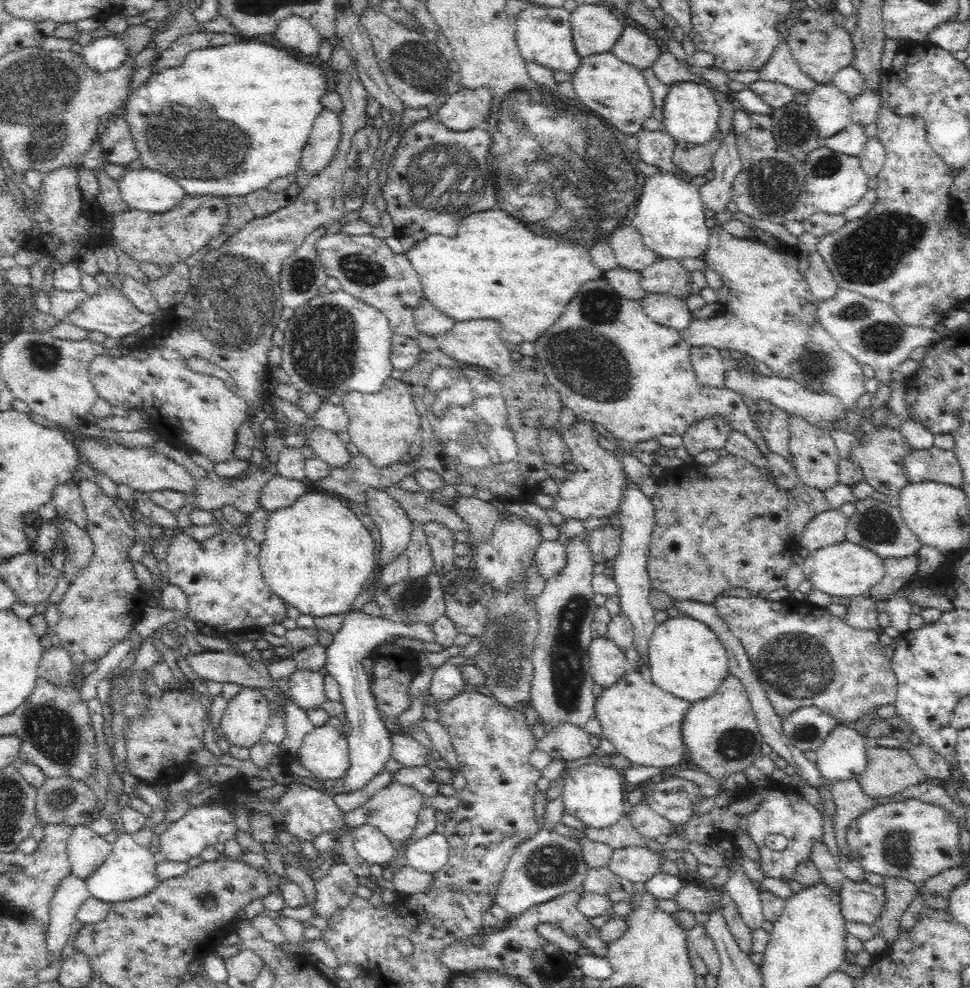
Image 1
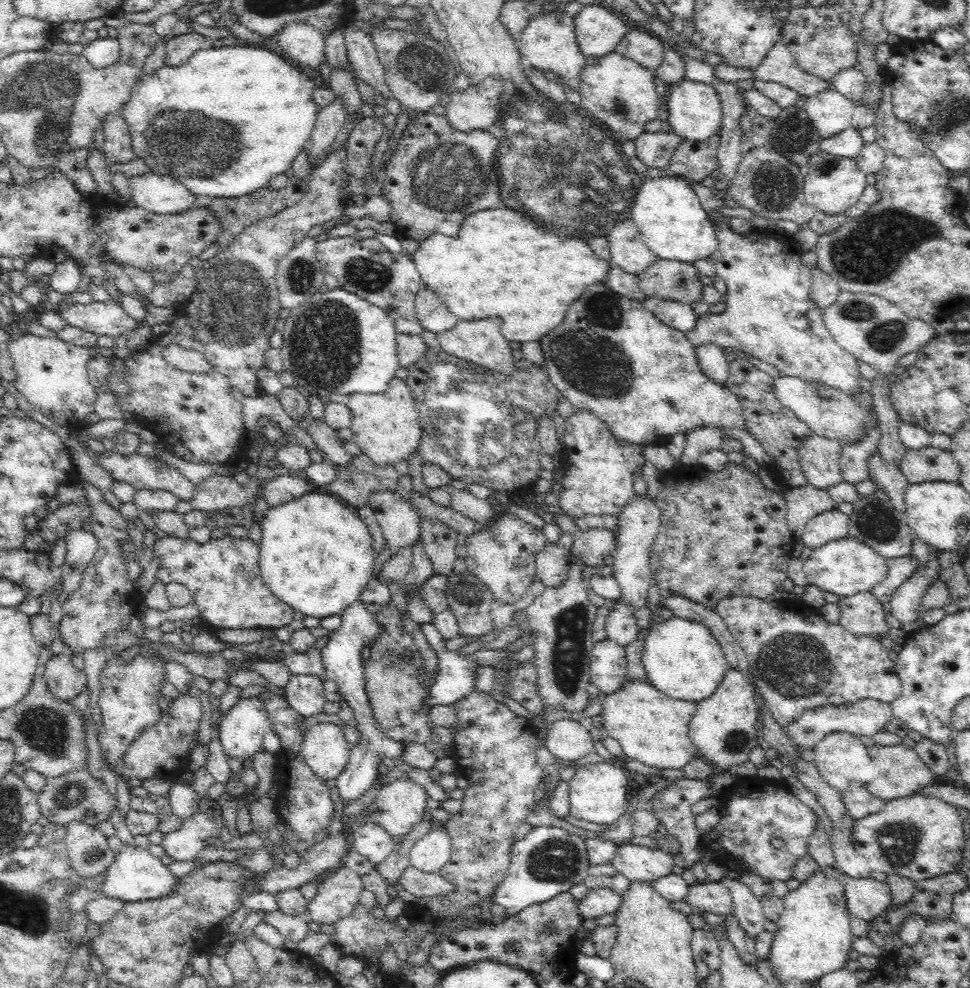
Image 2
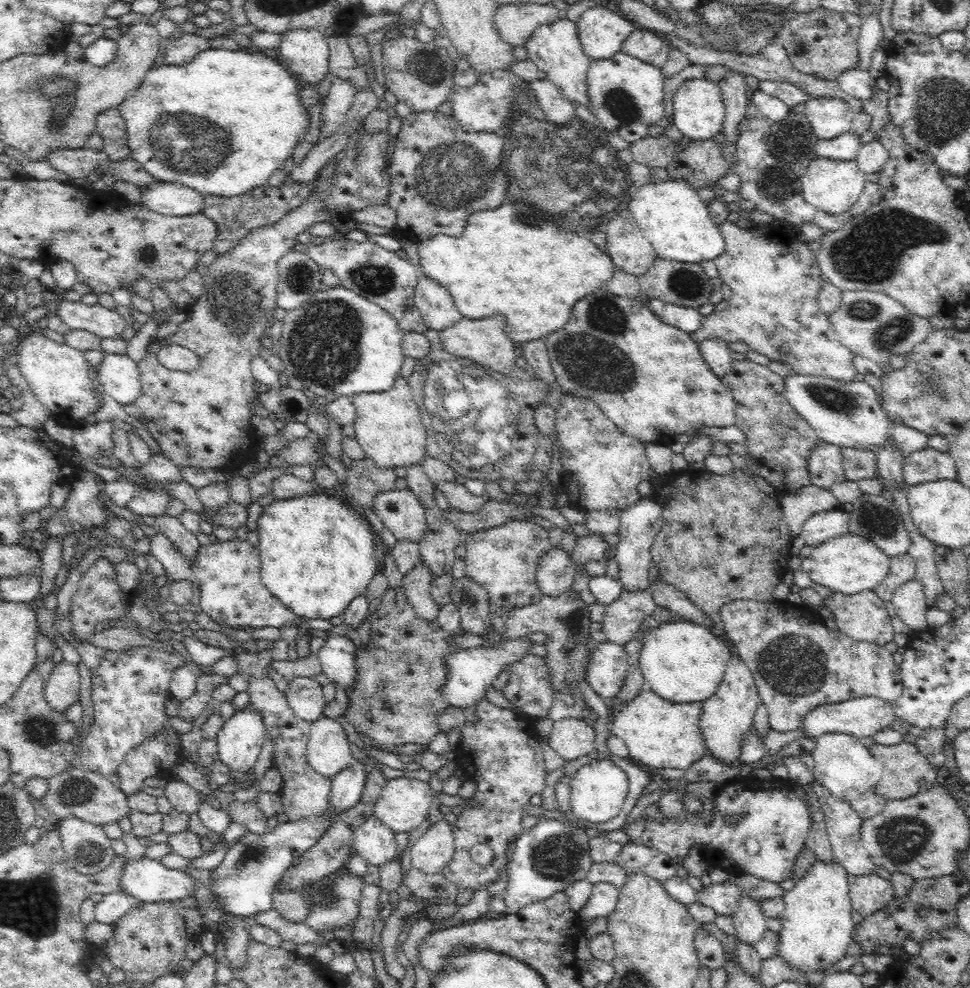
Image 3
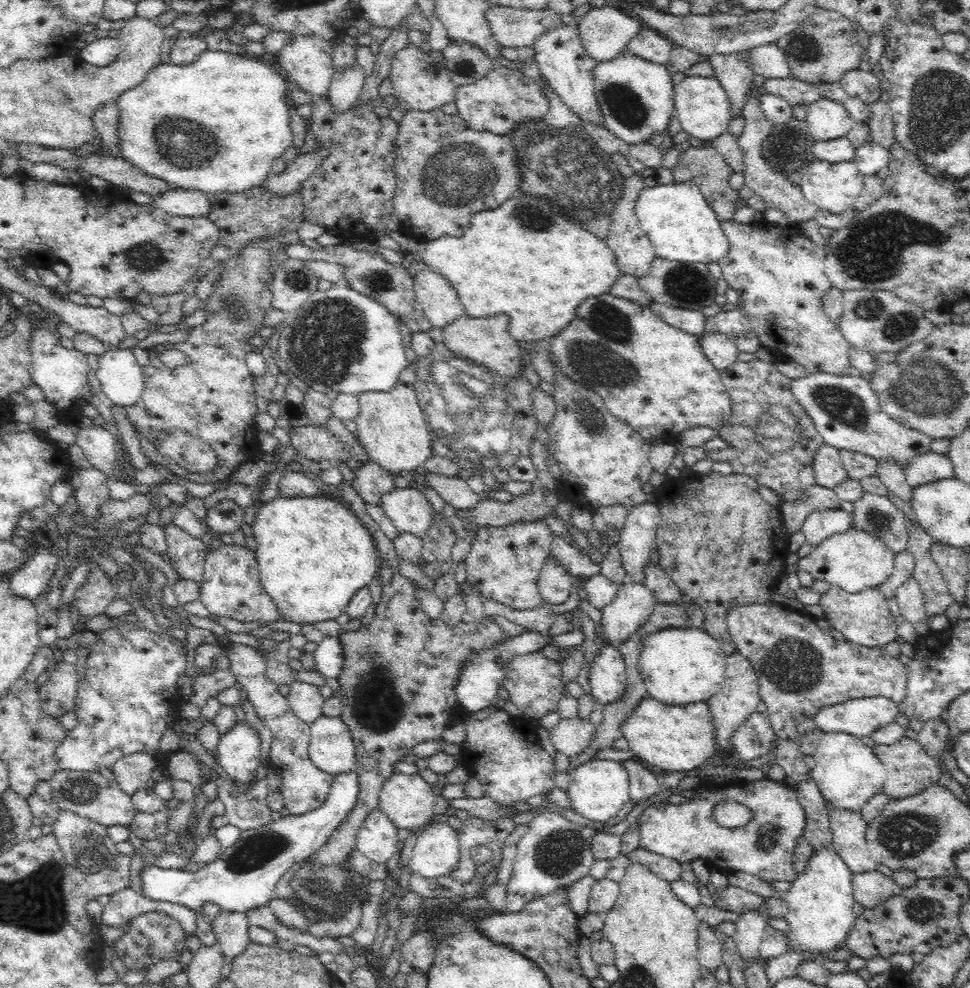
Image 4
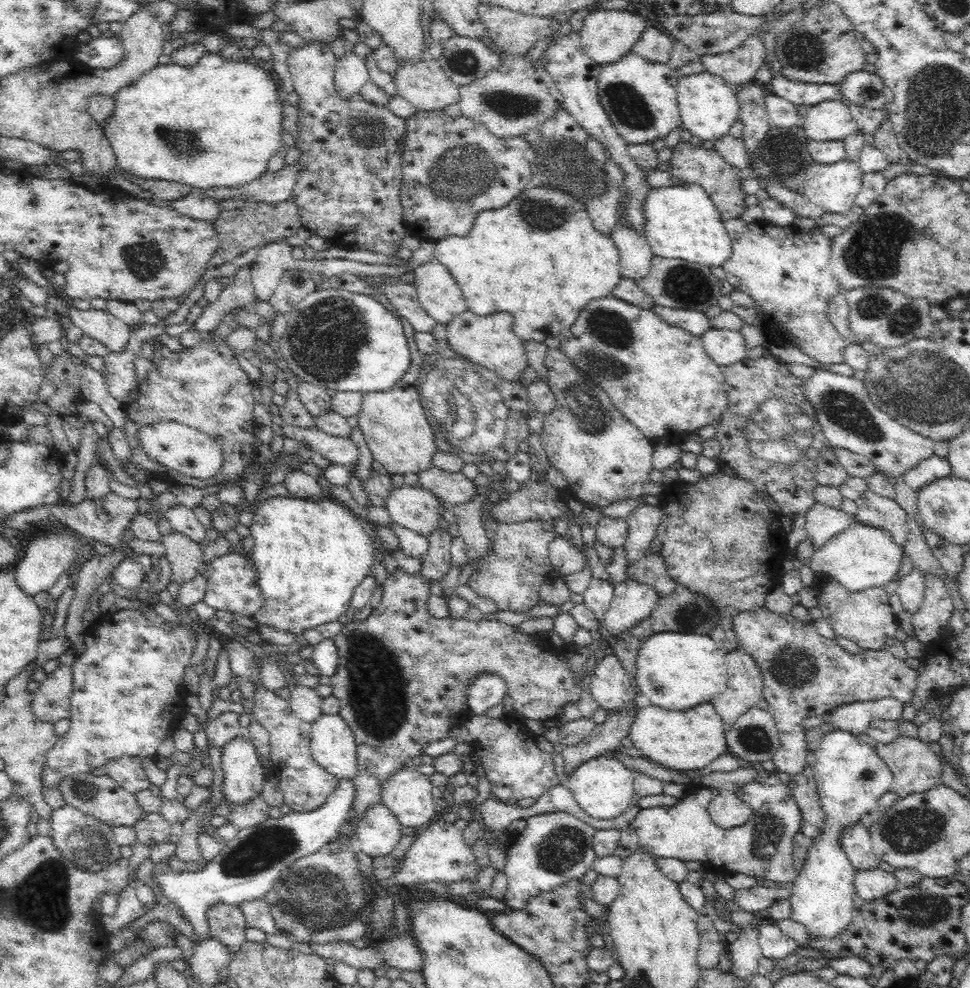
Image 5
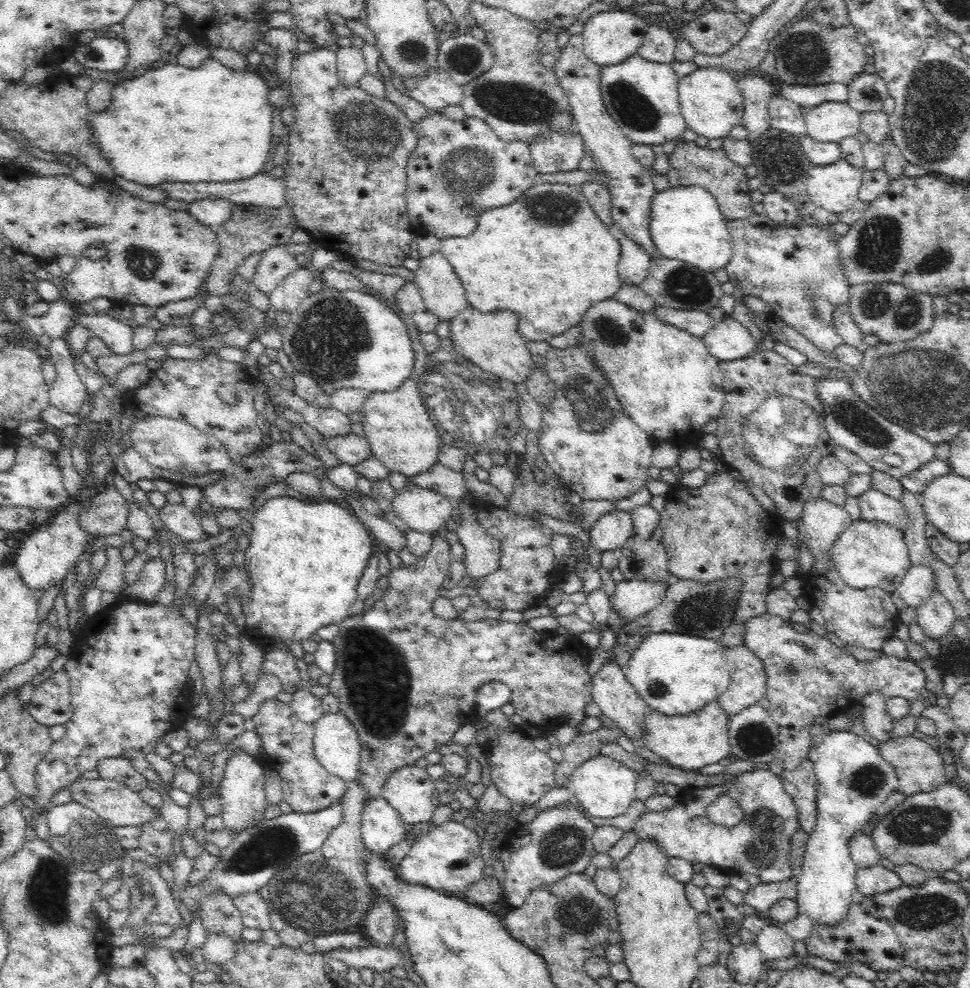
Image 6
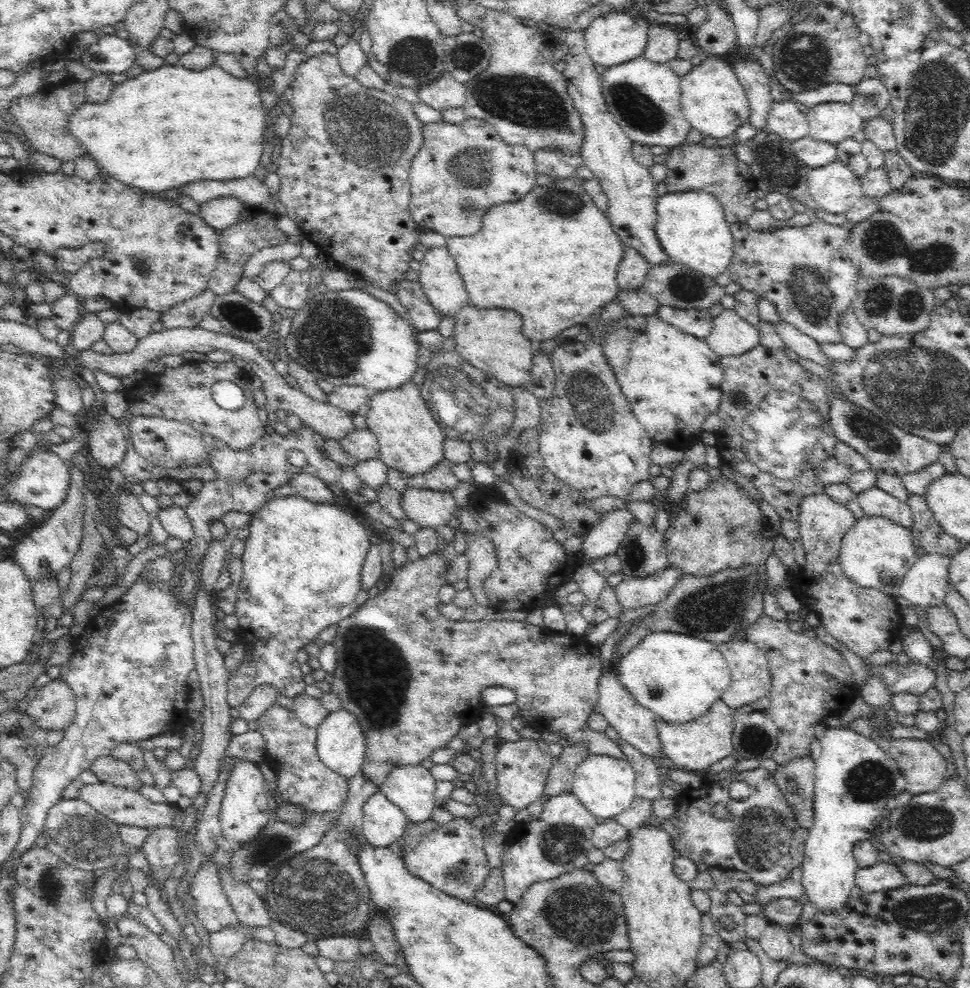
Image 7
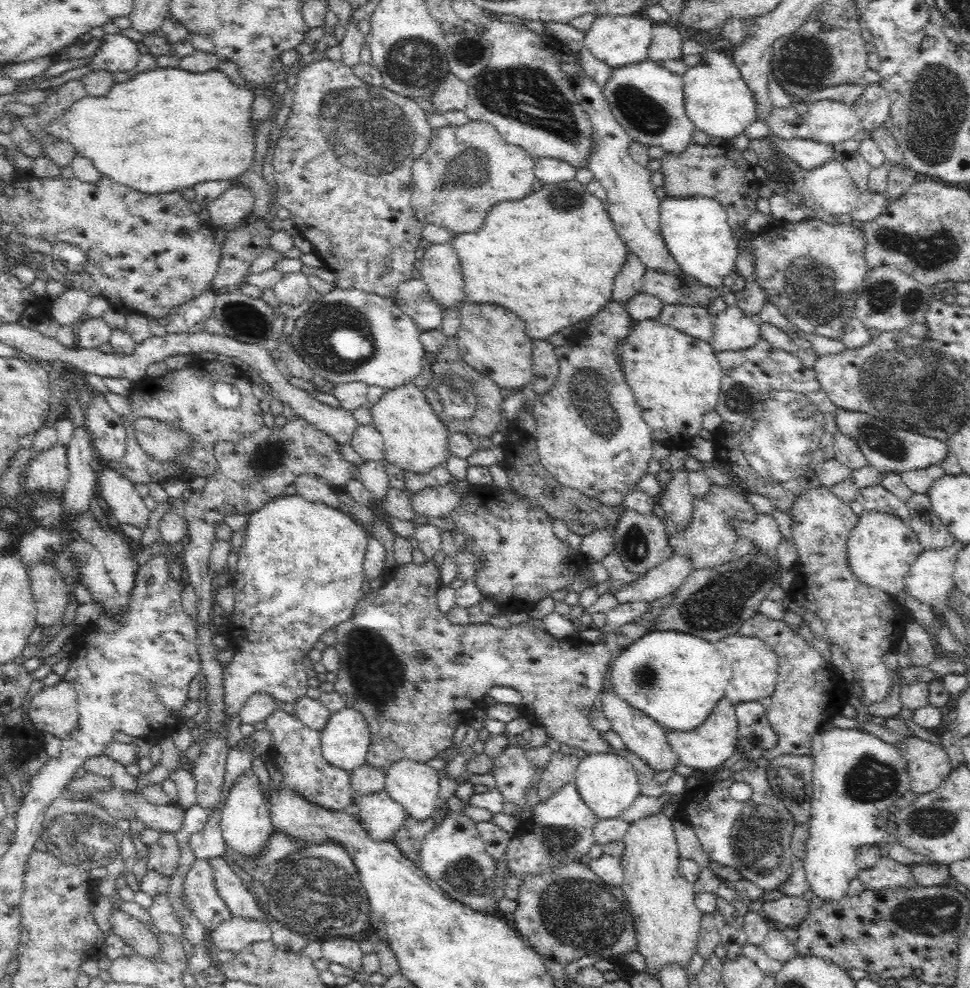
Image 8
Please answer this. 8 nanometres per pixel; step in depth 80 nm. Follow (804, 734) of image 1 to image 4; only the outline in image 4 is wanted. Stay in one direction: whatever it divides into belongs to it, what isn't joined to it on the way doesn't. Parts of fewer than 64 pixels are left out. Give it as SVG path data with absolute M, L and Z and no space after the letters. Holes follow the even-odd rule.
M874 696L854 698L820 708L812 719L816 732L844 732L861 739L871 737L878 728L895 724L898 716L897 703L882 696Z

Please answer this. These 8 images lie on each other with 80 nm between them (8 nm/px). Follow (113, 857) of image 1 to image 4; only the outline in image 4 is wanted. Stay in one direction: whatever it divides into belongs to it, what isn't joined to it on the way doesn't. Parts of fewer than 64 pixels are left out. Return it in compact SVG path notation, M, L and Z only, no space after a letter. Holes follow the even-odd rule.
M358 770L335 776L333 787L325 803L316 810L298 816L286 816L268 825L242 831L237 842L210 864L189 869L165 869L151 863L144 863L139 871L142 896L155 901L182 904L196 910L198 914L195 935L204 946L217 945L216 935L202 917L202 904L214 902L222 911L246 914L249 910L269 906L275 897L276 883L291 866L308 859L338 828L348 812L354 808L360 792Z

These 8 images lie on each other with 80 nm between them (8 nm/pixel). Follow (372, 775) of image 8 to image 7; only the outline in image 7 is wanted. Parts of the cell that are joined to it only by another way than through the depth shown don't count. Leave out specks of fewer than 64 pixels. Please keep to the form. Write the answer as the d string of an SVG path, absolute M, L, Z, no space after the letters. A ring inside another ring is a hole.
M361 773L347 782L348 793L338 810L339 819L318 846L282 861L264 880L267 904L271 906L273 917L292 930L303 932L308 941L348 936L365 927L378 911L372 902L358 854L362 845L367 844L362 832L364 803L380 789Z

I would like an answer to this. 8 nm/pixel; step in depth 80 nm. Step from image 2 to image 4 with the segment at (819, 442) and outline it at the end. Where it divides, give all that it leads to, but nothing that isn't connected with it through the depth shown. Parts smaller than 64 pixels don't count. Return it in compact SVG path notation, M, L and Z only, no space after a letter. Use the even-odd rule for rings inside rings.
M824 442L816 448L811 465L814 471L814 482L817 485L833 489L837 484L848 479L839 452L836 447Z

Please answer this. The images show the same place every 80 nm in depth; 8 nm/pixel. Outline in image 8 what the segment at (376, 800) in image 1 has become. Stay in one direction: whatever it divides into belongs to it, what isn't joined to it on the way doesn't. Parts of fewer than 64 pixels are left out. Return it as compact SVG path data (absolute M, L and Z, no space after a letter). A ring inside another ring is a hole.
M400 760L388 768L383 791L402 805L408 816L423 821L437 809L439 778L425 763Z

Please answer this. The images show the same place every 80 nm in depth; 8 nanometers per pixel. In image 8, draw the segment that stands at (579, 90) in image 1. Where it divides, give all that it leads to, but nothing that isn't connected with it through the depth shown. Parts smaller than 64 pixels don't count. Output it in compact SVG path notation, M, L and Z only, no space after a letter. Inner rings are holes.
M646 58L638 60L638 62L632 62L632 64L626 64L626 66L612 68L612 76L606 80L602 90L612 114L632 141L639 142L646 147L659 146L667 153L682 152L688 146L690 138L692 138L692 132L696 128L685 113L681 74L673 73L660 63L655 63Z

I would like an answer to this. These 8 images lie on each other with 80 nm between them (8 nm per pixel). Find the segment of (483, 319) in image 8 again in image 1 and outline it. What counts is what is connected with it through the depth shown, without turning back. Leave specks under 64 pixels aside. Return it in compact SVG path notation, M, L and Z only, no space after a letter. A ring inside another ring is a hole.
M496 320L455 321L448 332L435 336L436 344L449 359L456 360L458 363L480 367L491 374L506 376L512 373L513 360L510 358L511 353L504 345L504 341L498 336L498 326Z

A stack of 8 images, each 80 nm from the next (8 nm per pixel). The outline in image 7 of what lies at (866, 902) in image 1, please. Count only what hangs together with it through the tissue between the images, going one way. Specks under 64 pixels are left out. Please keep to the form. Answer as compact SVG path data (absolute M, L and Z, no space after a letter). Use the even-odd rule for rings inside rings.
M877 862L875 865L859 868L856 871L855 886L866 894L891 891L904 884L904 875L896 864Z

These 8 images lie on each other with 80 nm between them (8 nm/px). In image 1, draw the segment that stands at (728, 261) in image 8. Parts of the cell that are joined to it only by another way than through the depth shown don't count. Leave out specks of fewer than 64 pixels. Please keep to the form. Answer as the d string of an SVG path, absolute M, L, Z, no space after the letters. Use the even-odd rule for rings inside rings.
M661 172L645 180L636 205L635 218L631 223L642 236L644 245L659 258L698 258L709 246L710 224L704 217L704 205L699 187L682 179L681 172Z

